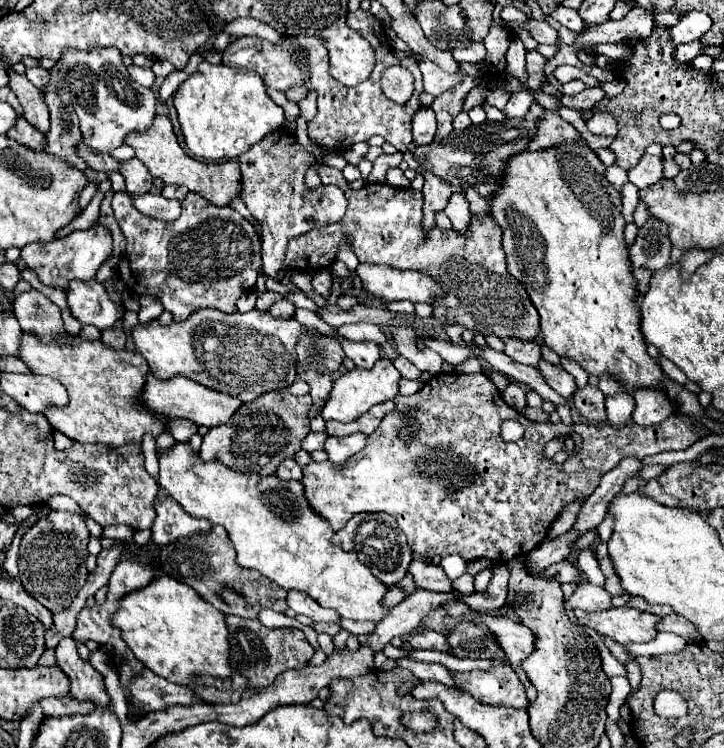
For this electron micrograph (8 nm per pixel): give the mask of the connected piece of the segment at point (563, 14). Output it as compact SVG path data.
M558 6L550 16L554 20L558 20L562 26L568 26L574 32L582 30L582 18L580 18L578 10L572 10L572 8L566 8L566 6Z

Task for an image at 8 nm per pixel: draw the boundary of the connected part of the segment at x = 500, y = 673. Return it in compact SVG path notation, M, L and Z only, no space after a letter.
M498 666L490 672L454 674L454 680L462 690L470 692L482 704L518 710L526 710L530 706L526 690L510 666Z

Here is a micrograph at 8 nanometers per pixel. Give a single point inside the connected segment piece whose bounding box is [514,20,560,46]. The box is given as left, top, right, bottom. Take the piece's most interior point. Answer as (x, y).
(544, 33)

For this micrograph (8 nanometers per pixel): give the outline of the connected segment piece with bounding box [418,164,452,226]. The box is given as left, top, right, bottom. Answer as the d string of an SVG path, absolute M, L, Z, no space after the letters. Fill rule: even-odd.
M424 164L418 172L424 176L424 188L422 188L422 194L424 194L424 224L434 226L436 224L434 212L446 208L452 190L444 180L440 180L434 172L428 170L428 164Z

